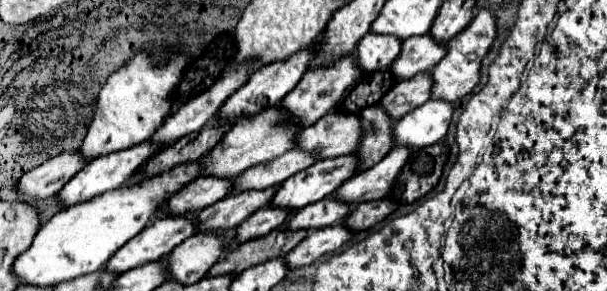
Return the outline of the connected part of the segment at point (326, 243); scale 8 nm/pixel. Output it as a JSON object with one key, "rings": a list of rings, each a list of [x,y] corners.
{"rings":[[[331,225],[331,227],[323,227],[319,231],[311,231],[293,251],[289,251],[285,255],[287,269],[311,265],[321,255],[337,251],[343,243],[347,243],[351,239],[351,235],[353,233],[349,229],[345,229],[343,225]]]}

